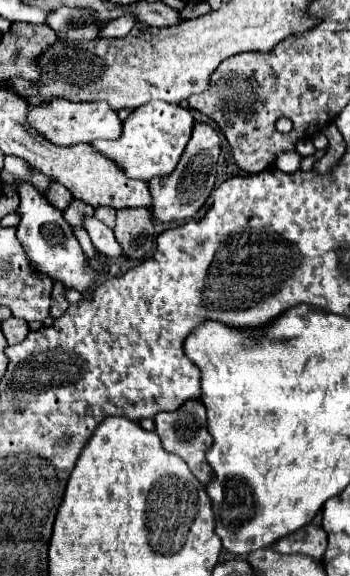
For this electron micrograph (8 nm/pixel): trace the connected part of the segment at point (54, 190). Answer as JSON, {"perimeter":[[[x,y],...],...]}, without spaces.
{"perimeter":[[[55,182],[55,186],[49,186],[49,190],[47,190],[45,198],[47,198],[47,200],[51,200],[51,204],[53,204],[53,206],[59,206],[59,210],[65,210],[65,208],[69,206],[71,194],[69,194],[69,190],[67,190],[65,186],[59,186],[59,184]]]}

